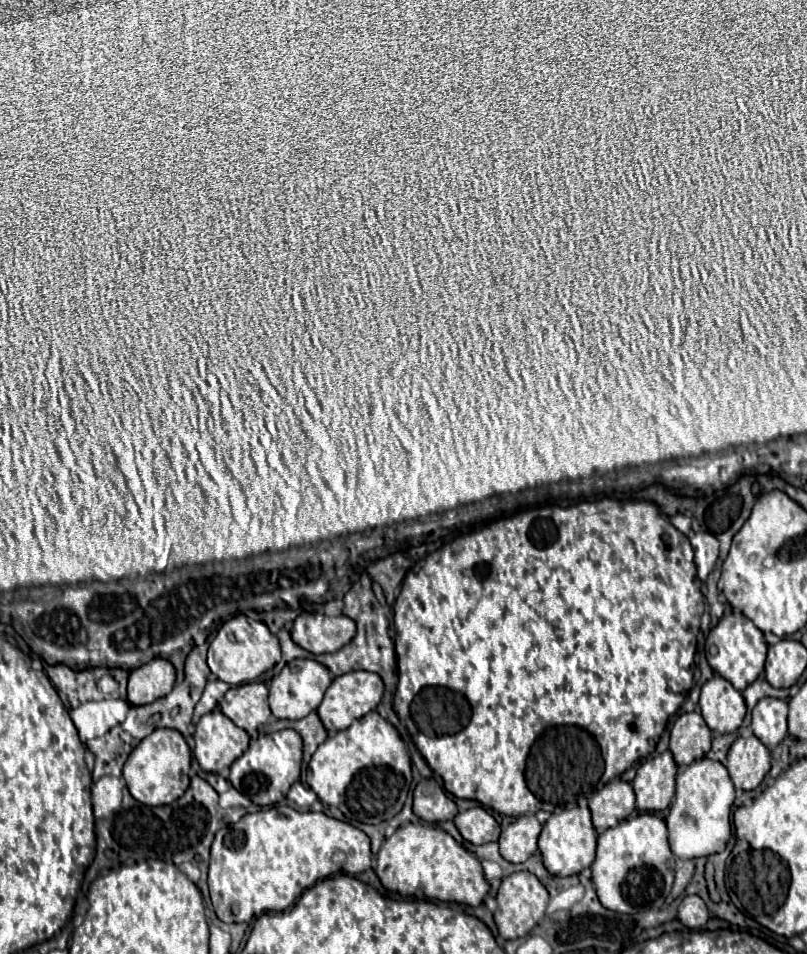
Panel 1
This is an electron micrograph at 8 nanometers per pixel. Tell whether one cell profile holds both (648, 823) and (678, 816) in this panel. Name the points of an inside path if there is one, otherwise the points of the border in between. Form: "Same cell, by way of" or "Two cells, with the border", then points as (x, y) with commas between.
Two cells, with the border (664, 817), (668, 829), (669, 845), (671, 846), (671, 851), (673, 851), (676, 858)

